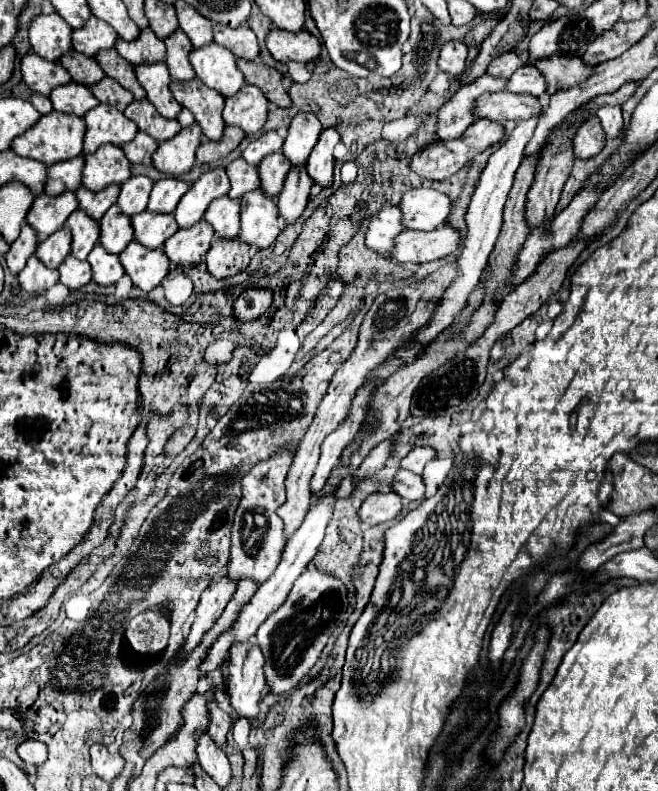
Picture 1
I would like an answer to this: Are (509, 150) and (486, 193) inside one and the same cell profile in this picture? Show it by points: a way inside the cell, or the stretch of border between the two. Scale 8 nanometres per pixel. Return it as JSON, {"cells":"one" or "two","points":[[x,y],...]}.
{"cells":"one","points":[[489,172]]}

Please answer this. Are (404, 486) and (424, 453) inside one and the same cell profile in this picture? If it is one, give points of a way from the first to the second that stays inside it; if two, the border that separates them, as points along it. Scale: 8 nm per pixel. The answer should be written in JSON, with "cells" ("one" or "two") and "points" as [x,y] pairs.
{"cells":"two","points":[[399,469],[405,469],[409,472],[416,473],[416,475],[422,476]]}

